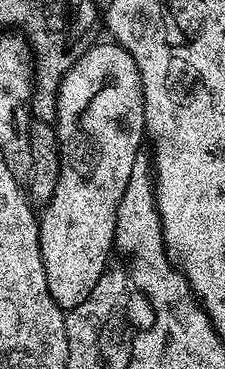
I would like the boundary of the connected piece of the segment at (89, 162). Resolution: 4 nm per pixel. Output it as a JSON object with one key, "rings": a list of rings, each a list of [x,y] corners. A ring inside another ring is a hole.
{"rings":[[[107,39],[104,45],[100,43],[92,44],[89,51],[85,51],[85,55],[81,55],[81,59],[77,59],[77,63],[73,63],[73,67],[69,67],[69,71],[65,75],[65,79],[61,79],[61,87],[57,95],[57,115],[55,116],[55,134],[59,140],[59,154],[61,155],[61,171],[57,177],[57,191],[53,191],[53,199],[48,205],[42,206],[39,218],[39,238],[41,239],[41,259],[45,263],[45,283],[49,283],[49,295],[53,295],[53,299],[65,311],[77,307],[77,303],[85,303],[85,299],[89,299],[89,291],[93,291],[93,287],[97,287],[97,279],[101,279],[101,275],[107,272],[111,253],[115,249],[115,228],[117,227],[117,207],[121,203],[121,195],[125,195],[125,187],[129,183],[129,175],[133,175],[133,163],[137,159],[137,155],[145,145],[145,130],[143,127],[143,84],[141,83],[141,75],[137,71],[137,63],[133,61],[133,55],[129,51],[125,51],[125,47],[116,45],[114,40]]]}

